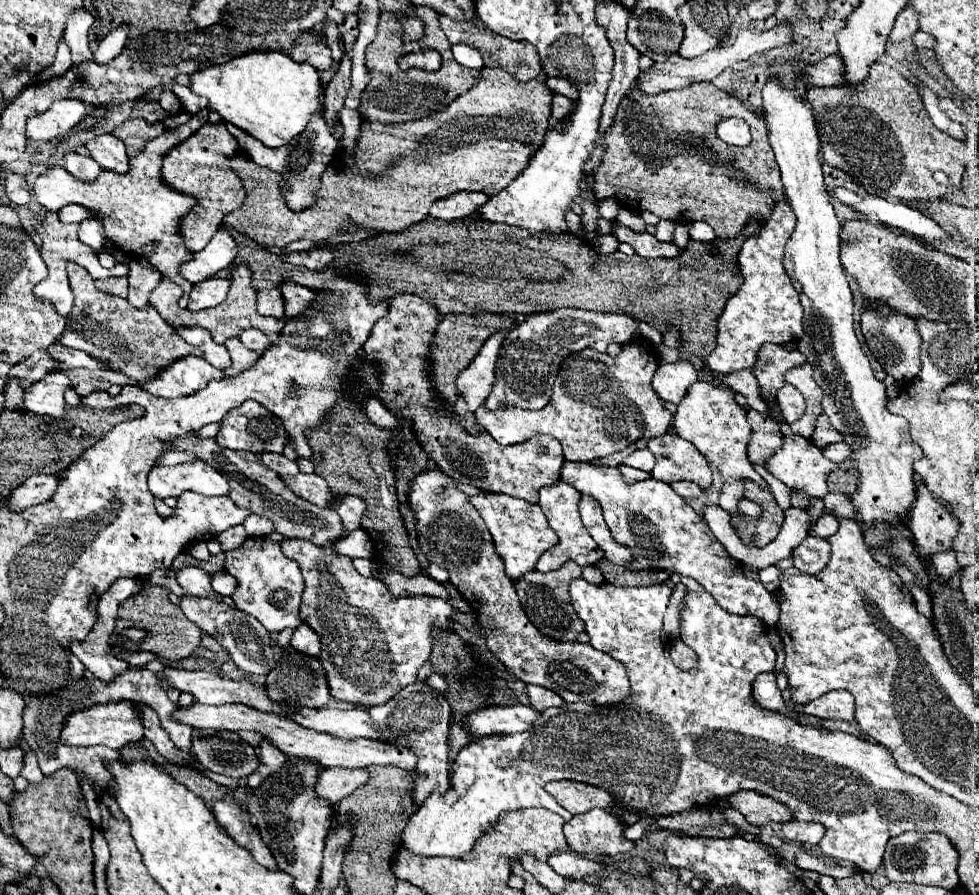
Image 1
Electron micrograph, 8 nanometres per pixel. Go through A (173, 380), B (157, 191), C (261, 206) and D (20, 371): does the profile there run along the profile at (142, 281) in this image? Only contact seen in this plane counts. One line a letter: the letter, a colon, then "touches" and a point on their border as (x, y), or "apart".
A: apart
B: touches (148, 262)
C: apart
D: apart

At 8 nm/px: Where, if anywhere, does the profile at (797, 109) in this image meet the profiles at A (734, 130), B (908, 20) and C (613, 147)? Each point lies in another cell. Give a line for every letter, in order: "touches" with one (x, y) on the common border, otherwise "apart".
A: apart
B: apart
C: touches (774, 157)

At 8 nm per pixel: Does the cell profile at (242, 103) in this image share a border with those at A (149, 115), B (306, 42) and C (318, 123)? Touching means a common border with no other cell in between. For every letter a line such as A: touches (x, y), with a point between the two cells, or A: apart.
A: apart
B: touches (305, 62)
C: touches (276, 146)

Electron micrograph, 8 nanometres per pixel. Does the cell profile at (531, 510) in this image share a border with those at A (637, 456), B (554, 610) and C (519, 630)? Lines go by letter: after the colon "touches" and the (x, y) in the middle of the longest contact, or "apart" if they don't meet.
A: apart
B: touches (524, 573)
C: touches (491, 539)

